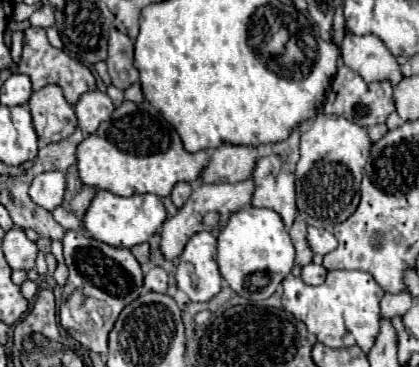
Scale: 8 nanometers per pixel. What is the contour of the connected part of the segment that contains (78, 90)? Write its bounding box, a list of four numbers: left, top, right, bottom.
[16,34,96,106]

